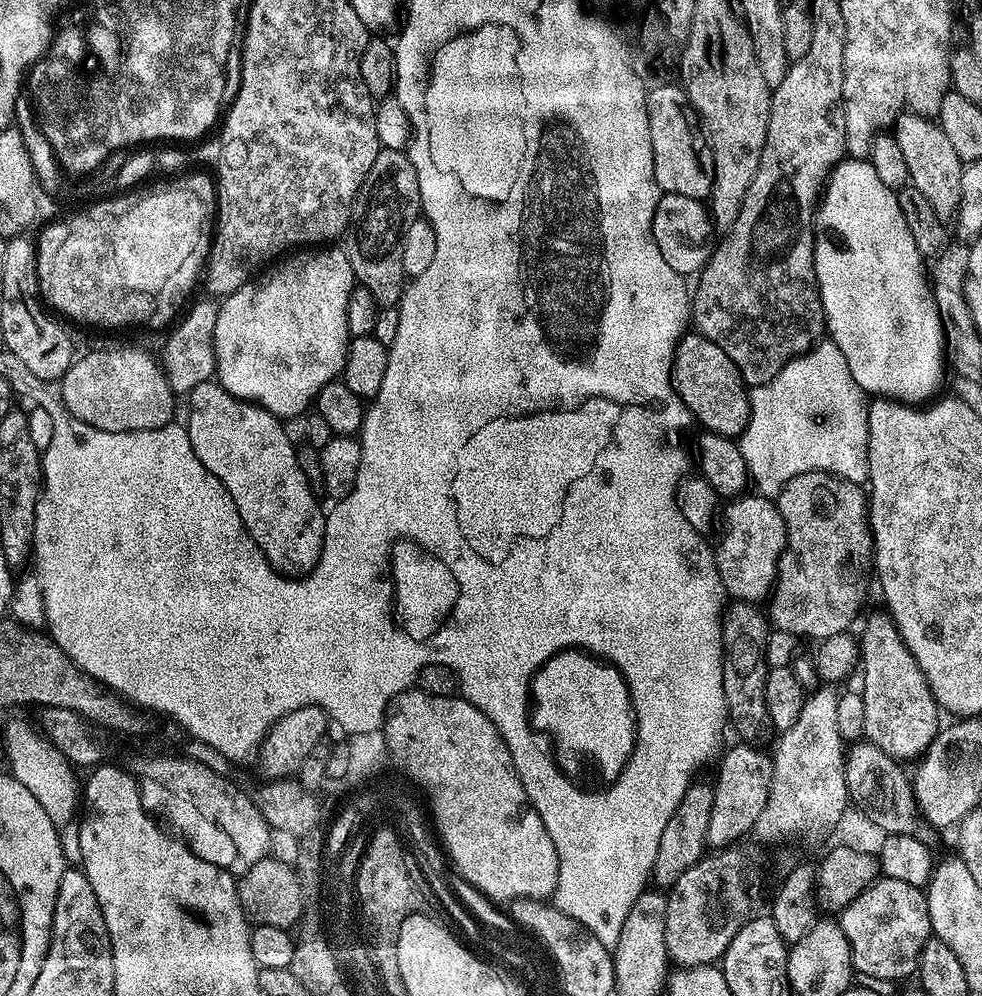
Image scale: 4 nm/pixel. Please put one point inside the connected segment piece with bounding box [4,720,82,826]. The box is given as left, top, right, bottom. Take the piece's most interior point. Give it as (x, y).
(47, 776)

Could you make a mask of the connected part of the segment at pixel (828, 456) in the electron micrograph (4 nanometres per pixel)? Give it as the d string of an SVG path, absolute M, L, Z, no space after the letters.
M830 338L821 339L816 347L800 356L796 356L791 362L787 363L781 371L766 384L753 385L749 389L749 400L751 402L750 418L747 420L746 430L738 438L742 456L746 462L749 479L761 495L774 498L790 479L798 474L810 473L813 471L830 472L833 476L841 476L843 480L848 480L854 484L861 485L868 479L869 474L869 414L868 404L866 403L865 393L860 391L858 382L854 382L854 374L850 374L850 366L846 366L846 356L842 350Z

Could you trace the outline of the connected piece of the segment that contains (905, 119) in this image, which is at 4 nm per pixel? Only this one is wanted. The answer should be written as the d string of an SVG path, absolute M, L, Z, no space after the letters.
M906 112L896 118L894 135L898 146L906 157L906 168L911 187L918 189L930 202L934 214L948 222L955 217L962 198L962 174L965 163L960 160L953 143L947 138L935 119L920 116L917 112Z

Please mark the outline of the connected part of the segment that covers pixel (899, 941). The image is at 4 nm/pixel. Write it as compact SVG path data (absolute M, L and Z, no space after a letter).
M881 875L850 906L838 913L850 944L852 967L872 980L904 980L917 971L922 946L932 936L927 895L910 882Z

